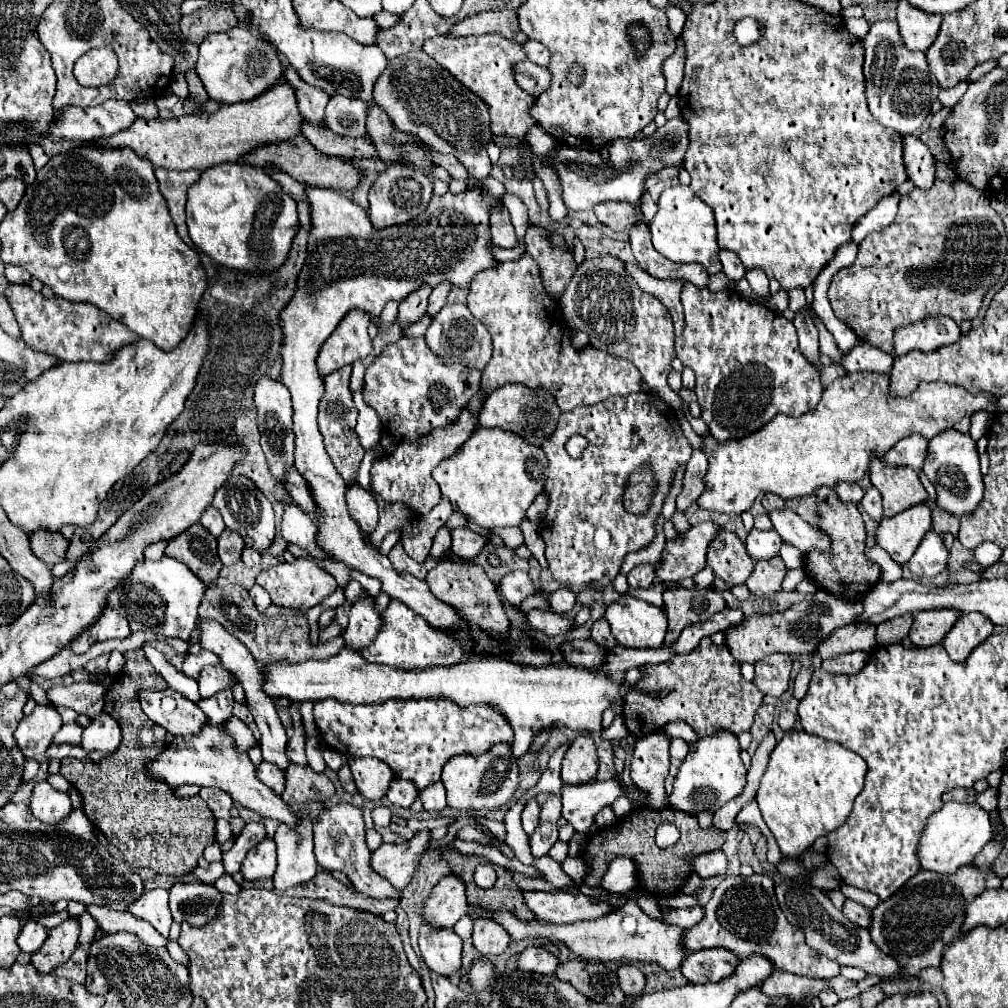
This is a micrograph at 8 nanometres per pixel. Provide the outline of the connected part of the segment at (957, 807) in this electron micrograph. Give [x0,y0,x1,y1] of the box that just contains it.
[918,801,992,875]

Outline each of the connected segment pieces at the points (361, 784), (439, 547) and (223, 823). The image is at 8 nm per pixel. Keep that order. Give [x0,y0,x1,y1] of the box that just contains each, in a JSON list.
[[348,757,394,801],[432,525,452,557],[216,819,234,843]]

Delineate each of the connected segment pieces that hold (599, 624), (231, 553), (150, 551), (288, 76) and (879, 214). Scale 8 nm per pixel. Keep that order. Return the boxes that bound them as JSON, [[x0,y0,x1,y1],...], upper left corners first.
[[590,617,616,649],[218,529,244,565],[144,541,166,561],[284,67,328,123],[852,193,900,245]]

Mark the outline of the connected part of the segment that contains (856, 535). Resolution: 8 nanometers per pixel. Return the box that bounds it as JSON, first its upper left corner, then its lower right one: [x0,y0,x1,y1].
[762,487,880,601]

